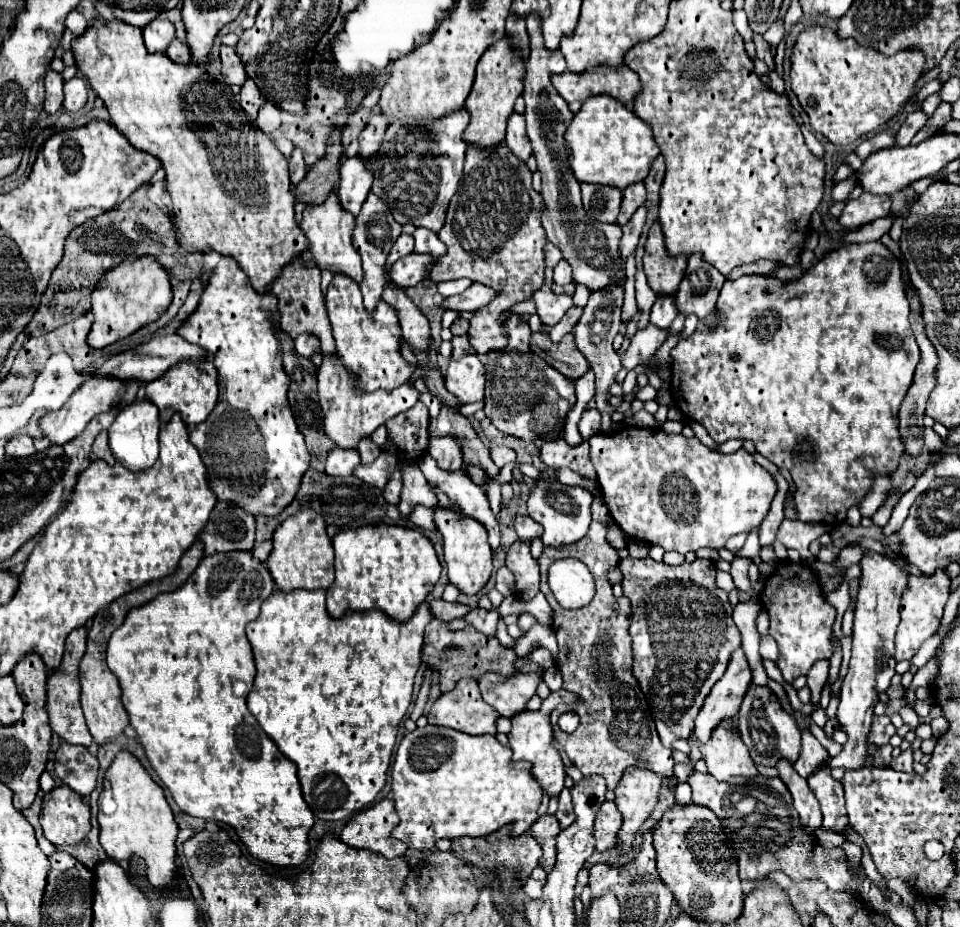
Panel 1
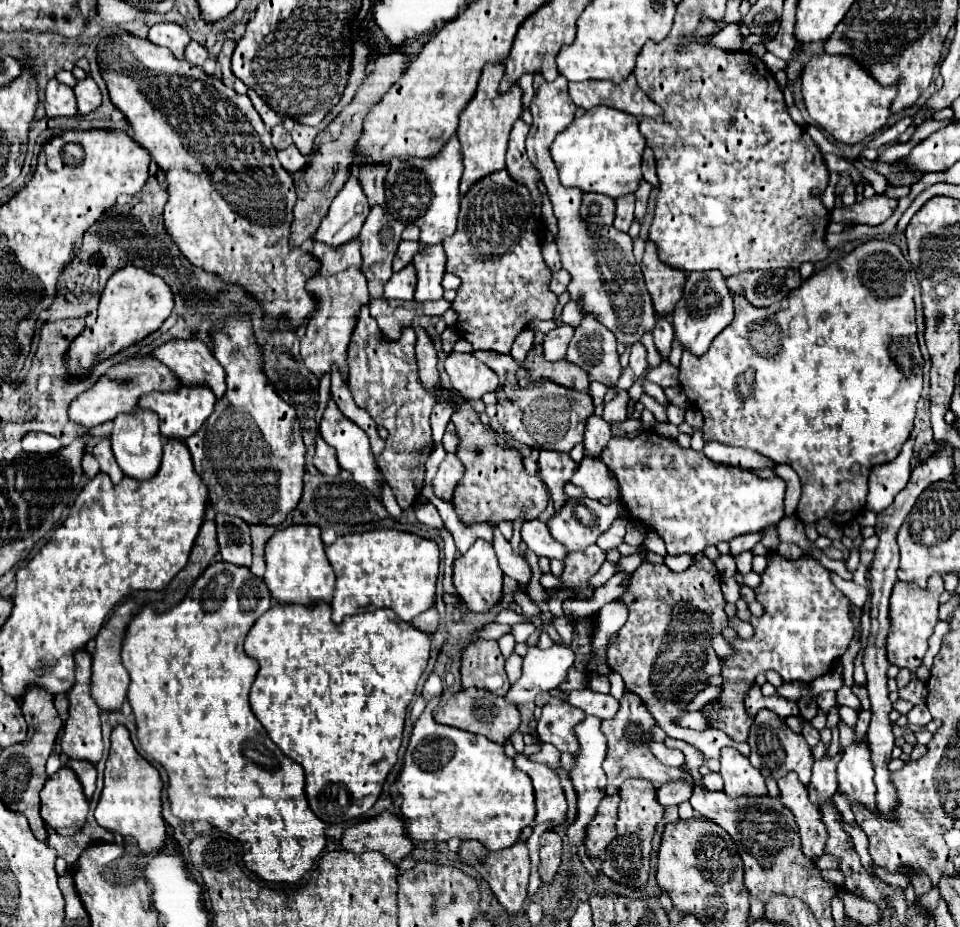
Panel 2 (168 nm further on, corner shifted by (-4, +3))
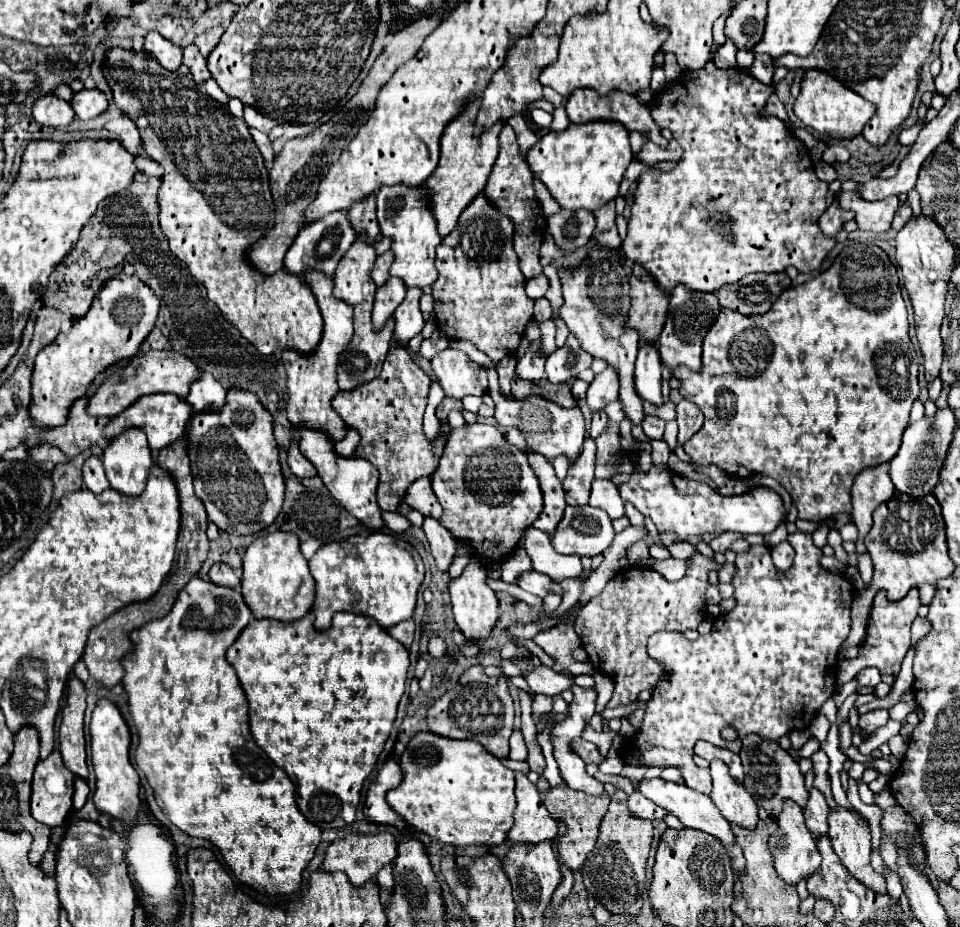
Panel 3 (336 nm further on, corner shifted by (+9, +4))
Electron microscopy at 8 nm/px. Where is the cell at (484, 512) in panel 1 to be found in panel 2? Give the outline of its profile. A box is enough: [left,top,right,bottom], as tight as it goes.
[488,522,530,584]

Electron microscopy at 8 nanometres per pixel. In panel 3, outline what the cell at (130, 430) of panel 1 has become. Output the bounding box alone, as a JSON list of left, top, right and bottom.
[103,429,153,497]

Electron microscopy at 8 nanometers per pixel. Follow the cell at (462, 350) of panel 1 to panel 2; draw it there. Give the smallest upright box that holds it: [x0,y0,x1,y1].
[476,352,594,452]

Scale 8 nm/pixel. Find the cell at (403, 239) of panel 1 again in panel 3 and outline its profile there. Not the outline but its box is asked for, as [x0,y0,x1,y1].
[369,251,393,287]

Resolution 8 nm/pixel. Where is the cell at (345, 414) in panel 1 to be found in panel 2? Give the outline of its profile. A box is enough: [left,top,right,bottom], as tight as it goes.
[320,396,384,496]

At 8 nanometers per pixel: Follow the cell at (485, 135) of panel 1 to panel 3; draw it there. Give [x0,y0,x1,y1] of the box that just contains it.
[423,99,503,237]

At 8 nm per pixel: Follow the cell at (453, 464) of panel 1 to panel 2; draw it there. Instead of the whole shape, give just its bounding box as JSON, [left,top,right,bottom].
[432,454,464,500]

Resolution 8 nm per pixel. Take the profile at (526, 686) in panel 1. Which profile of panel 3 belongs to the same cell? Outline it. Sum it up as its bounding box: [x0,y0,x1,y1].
[525,665,573,697]

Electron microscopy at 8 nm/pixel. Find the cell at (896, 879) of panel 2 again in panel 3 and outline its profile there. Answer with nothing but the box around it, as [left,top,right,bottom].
[829,807,887,893]

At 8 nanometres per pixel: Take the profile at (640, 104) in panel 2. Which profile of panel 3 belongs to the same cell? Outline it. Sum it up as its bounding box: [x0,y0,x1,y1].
[565,89,667,149]

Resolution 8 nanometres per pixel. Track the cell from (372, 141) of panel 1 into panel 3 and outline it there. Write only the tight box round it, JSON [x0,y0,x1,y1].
[347,195,379,243]

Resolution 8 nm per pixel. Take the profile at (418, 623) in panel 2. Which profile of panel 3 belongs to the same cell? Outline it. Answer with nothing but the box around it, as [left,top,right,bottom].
[389,619,415,649]

